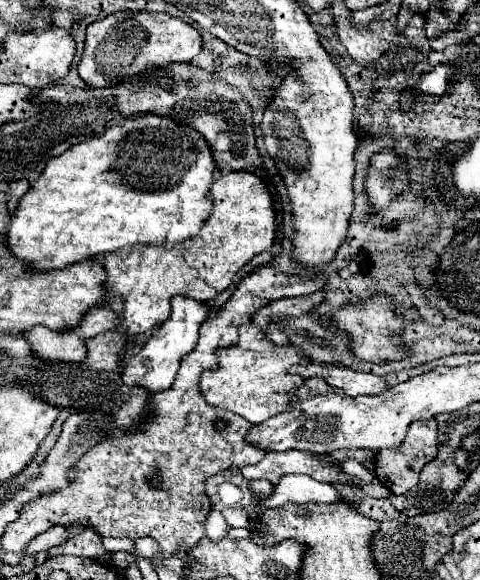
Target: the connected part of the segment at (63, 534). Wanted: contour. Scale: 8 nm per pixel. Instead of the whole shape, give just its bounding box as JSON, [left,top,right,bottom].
[26,527,68,553]

